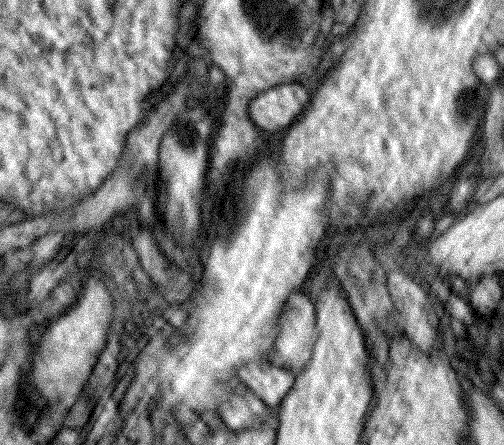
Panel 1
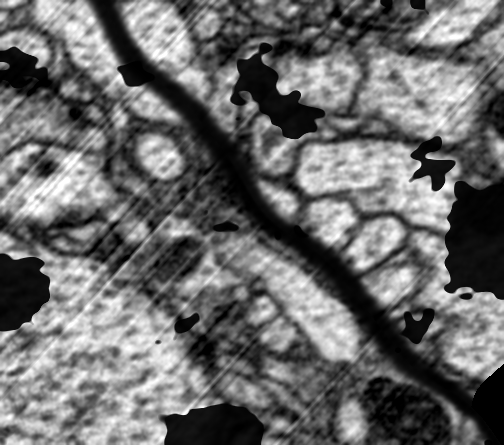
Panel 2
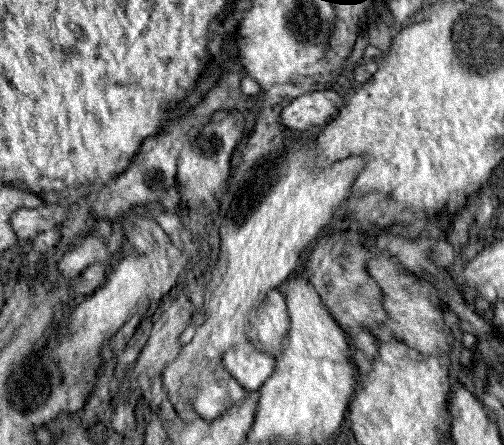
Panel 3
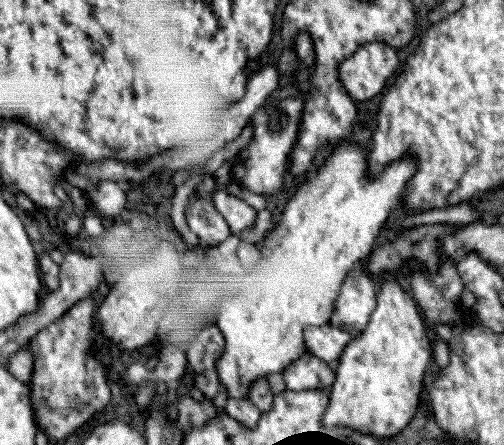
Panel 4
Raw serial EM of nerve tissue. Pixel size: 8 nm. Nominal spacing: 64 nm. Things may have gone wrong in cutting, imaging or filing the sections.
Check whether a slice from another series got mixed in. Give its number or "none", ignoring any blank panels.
none

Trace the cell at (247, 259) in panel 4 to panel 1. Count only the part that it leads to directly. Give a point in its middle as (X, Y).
(176, 318)

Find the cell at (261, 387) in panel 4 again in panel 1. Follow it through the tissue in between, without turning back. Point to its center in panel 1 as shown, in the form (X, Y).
(192, 426)

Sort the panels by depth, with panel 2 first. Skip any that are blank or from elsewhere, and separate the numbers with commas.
2, 3, 1, 4

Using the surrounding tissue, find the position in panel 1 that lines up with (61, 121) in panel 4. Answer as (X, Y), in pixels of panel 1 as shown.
(5, 193)

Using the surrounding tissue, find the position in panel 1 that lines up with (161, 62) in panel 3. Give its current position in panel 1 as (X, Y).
(130, 57)

